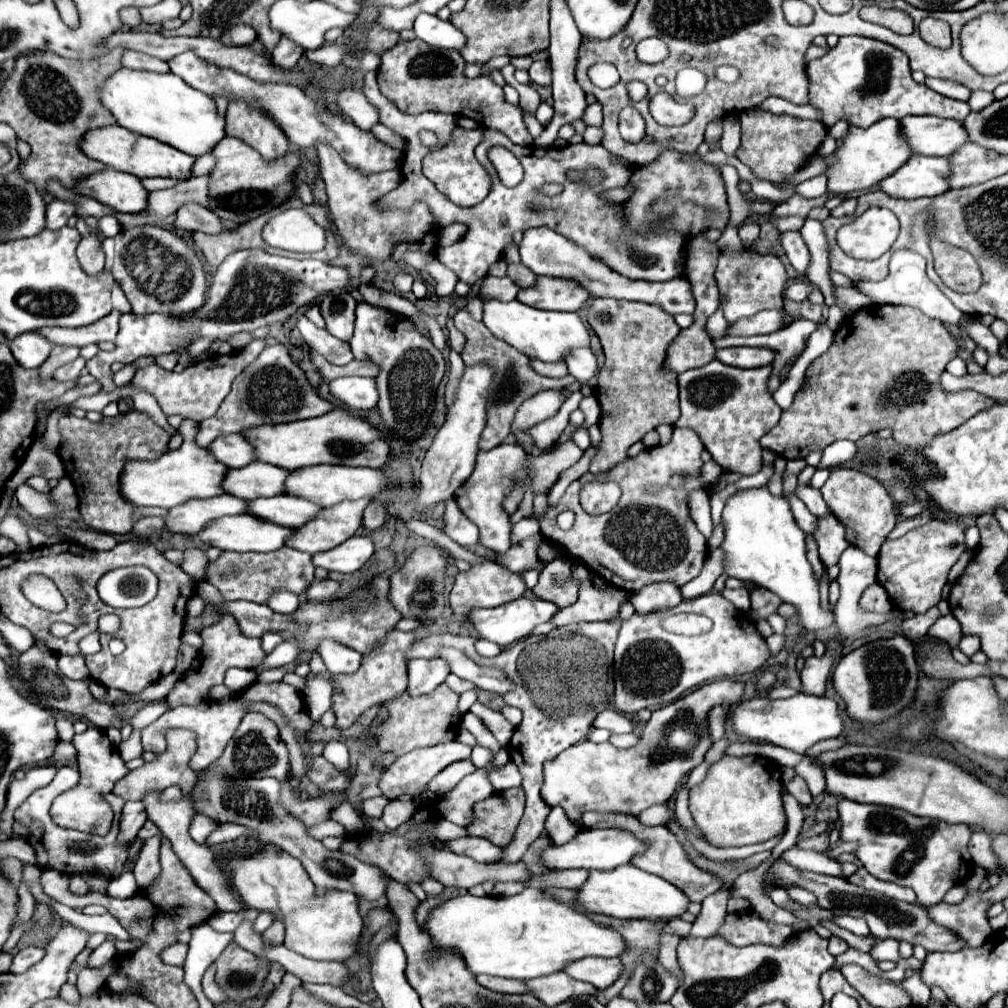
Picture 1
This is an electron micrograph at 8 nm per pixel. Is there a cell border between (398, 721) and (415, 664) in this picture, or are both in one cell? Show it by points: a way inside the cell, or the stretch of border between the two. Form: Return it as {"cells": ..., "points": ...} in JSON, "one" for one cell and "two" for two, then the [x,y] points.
{"cells":"two","points":[[407,690],[407,692],[411,696],[428,694],[431,693],[434,689],[436,689],[438,685],[441,685],[445,682]]}

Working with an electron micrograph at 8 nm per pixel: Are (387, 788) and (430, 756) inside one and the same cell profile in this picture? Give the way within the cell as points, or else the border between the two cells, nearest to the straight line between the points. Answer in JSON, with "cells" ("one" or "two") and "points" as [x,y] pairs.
{"cells":"one","points":[[408,777]]}

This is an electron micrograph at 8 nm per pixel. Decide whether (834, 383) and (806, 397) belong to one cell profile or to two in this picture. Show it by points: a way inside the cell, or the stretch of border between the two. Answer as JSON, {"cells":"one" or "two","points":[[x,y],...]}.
{"cells":"one","points":[[822,395]]}

